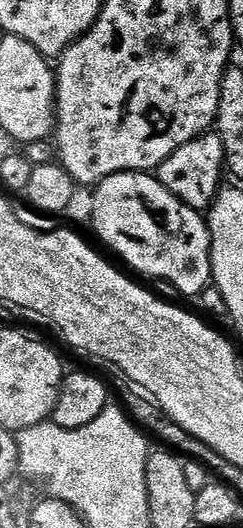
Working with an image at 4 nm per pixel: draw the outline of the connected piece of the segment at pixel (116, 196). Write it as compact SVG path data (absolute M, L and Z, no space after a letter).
M151 172L115 173L98 182L91 193L92 229L110 252L117 253L129 265L129 270L137 269L144 277L157 277L192 299L199 298L203 290L212 285L212 240L201 210L192 209L170 195Z

